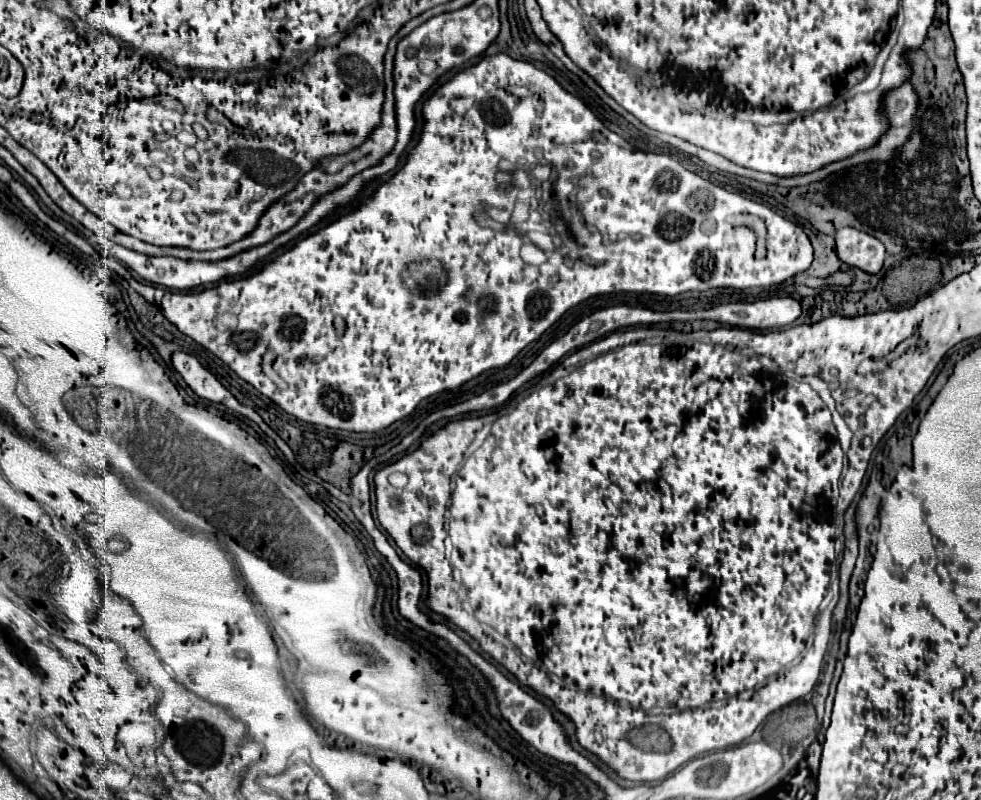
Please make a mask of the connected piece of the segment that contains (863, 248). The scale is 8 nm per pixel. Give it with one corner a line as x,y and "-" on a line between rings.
847,226
837,230
835,244
841,262
869,274
877,274
881,270
885,260
885,246
877,238

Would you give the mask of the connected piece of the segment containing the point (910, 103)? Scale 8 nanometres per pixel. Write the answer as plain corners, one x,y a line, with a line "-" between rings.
901,84
899,88
891,88
889,92
883,92
881,98
885,118
889,122
889,128
881,134
875,146
867,148
865,152
857,152
845,160
845,166
853,166
853,162
873,162
873,160
889,160
889,156
895,156
895,150
909,138
911,132
911,120
915,116
917,108
917,94
911,84

